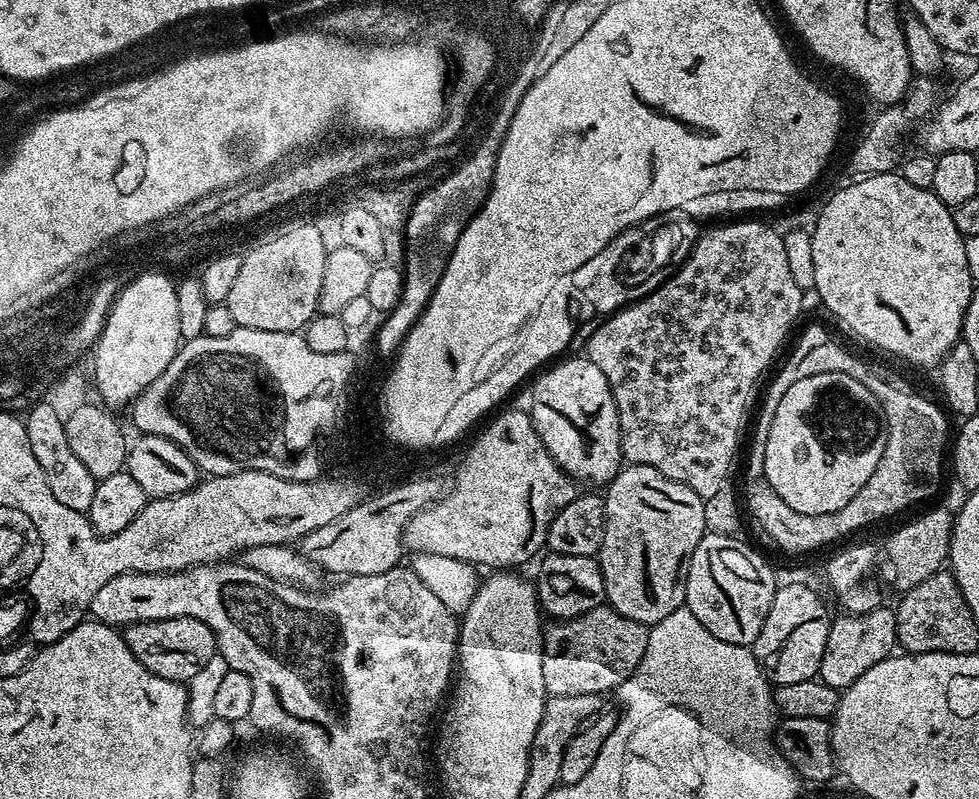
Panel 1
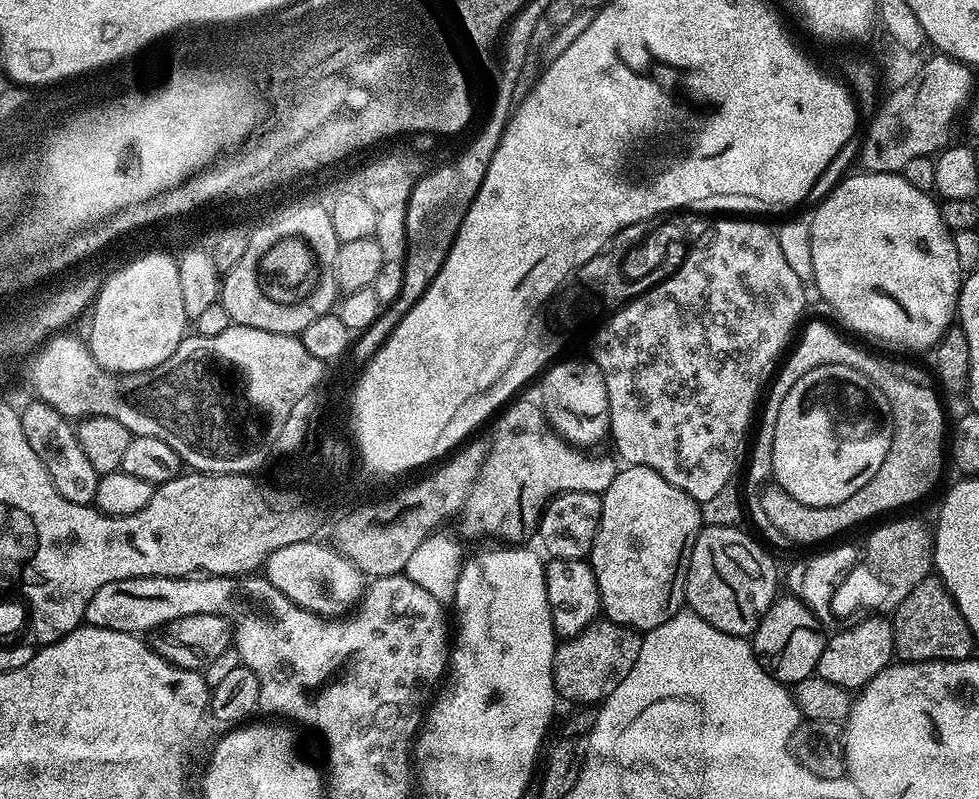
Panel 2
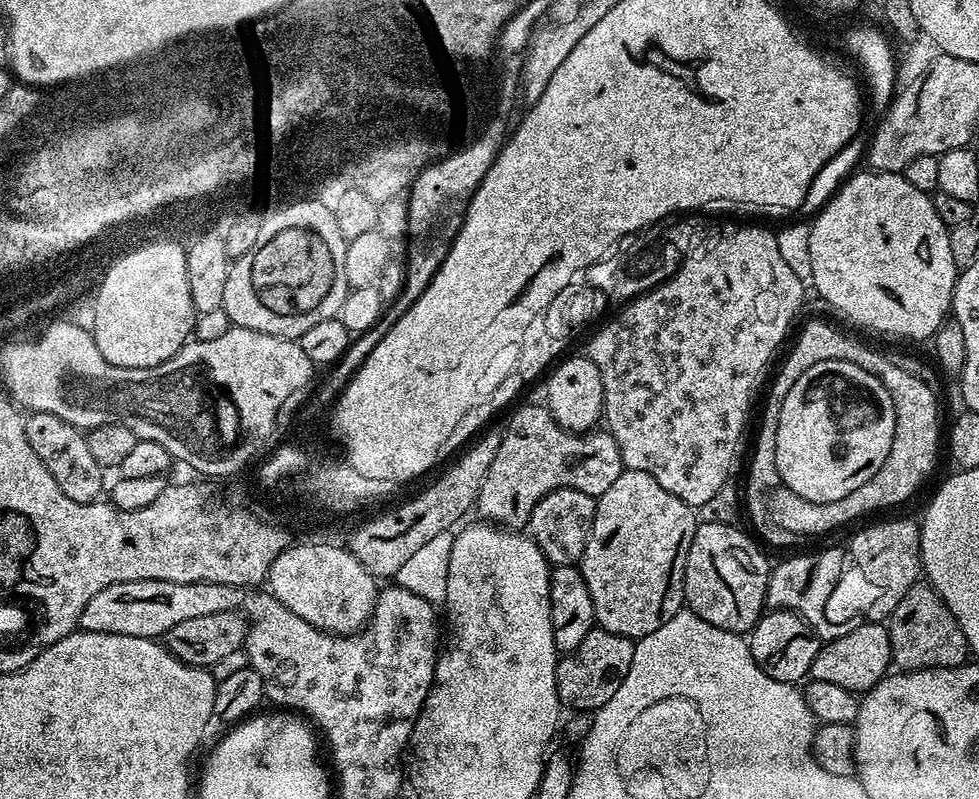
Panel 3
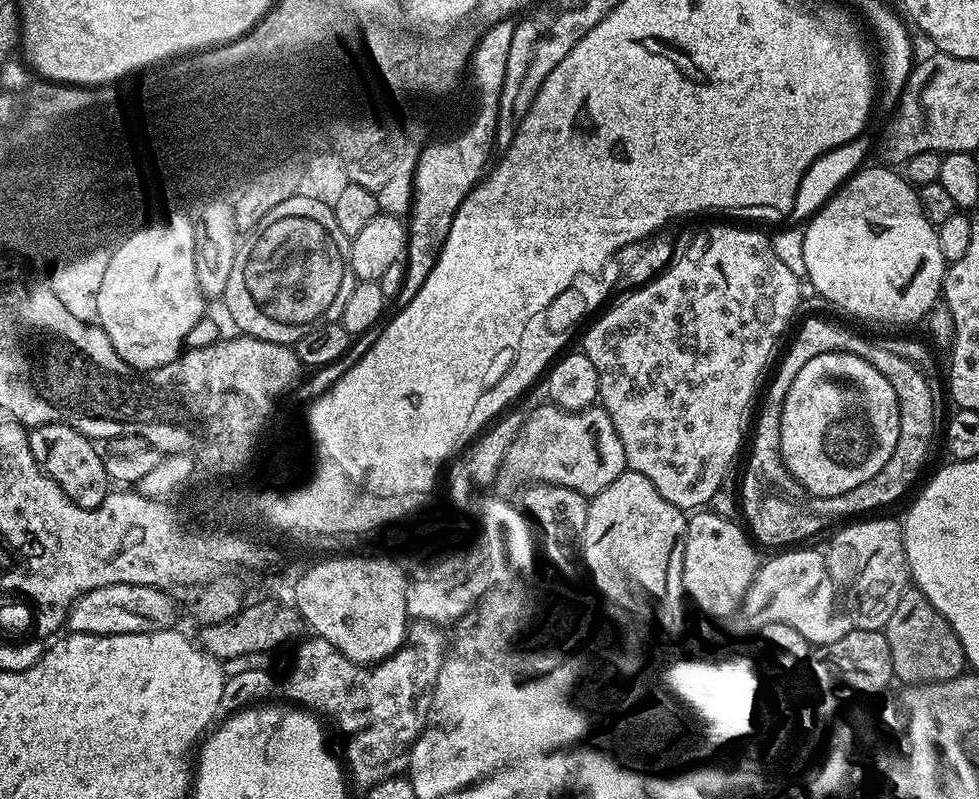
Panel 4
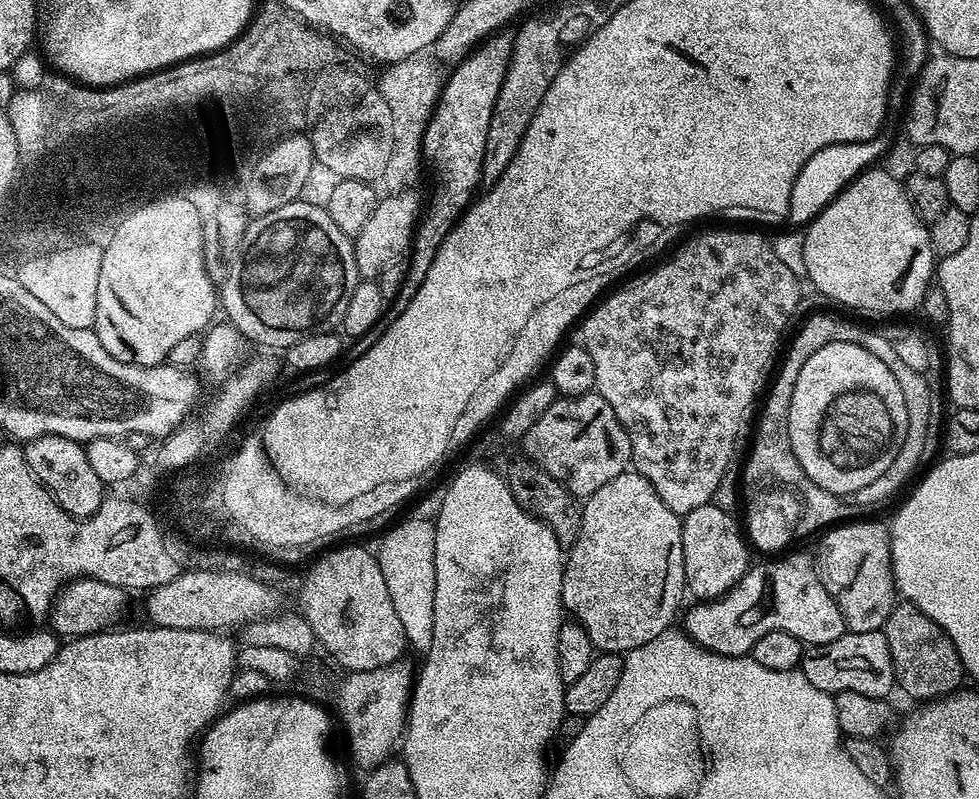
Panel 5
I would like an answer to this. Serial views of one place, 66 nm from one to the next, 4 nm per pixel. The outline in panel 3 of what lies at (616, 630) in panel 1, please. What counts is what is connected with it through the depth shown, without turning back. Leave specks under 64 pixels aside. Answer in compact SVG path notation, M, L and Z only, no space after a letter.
M603 630L586 634L574 651L563 653L556 661L556 689L561 705L568 710L595 710L610 702L634 662L635 649L635 643L626 636Z

